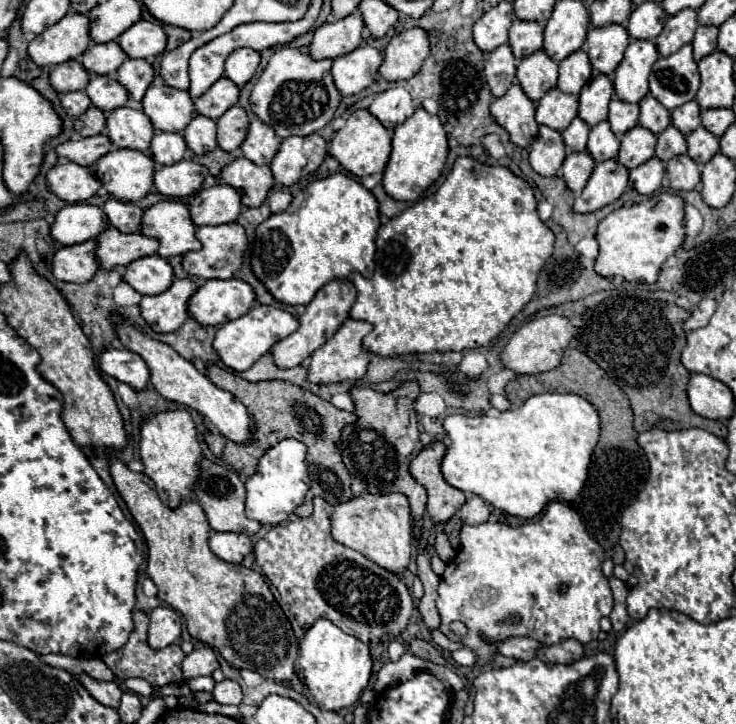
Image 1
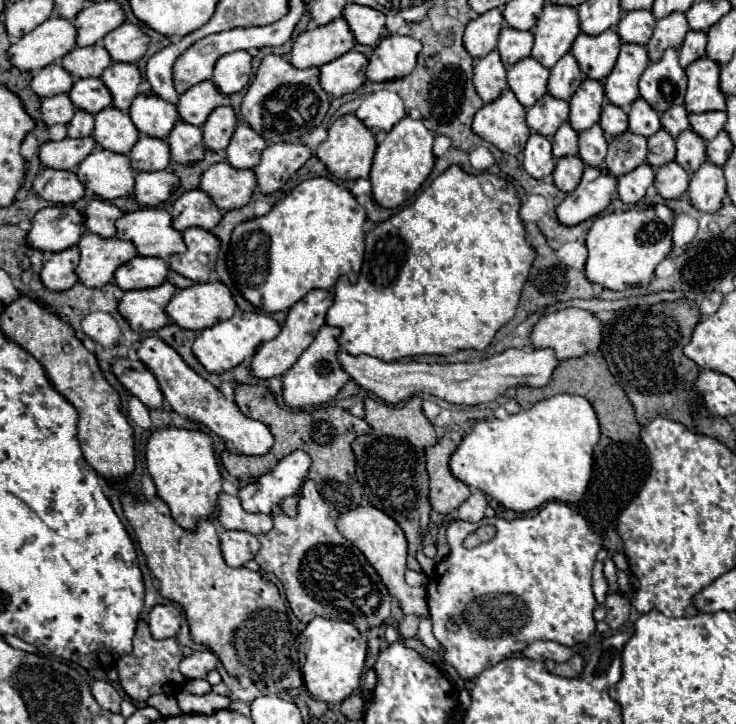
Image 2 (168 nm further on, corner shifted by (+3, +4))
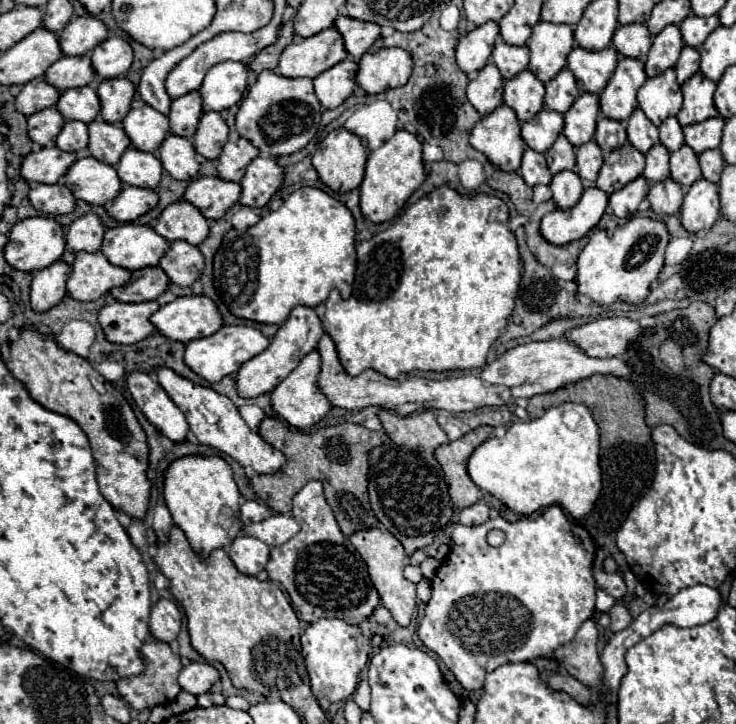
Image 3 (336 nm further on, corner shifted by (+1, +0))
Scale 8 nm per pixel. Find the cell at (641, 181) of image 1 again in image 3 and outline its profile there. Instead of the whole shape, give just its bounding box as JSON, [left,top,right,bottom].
[610,176,650,218]

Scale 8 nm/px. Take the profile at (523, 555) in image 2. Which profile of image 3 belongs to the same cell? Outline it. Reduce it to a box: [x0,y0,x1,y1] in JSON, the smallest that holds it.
[418,506,596,690]

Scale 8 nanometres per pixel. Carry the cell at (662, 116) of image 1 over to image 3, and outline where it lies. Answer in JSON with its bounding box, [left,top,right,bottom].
[626,110,660,152]

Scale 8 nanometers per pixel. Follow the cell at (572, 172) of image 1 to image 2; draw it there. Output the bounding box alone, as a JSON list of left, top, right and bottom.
[554,156,584,192]

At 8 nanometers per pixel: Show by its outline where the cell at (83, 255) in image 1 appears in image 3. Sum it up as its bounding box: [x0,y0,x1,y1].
[30,260,72,312]

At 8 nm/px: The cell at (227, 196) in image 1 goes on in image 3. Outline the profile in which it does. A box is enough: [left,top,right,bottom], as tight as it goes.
[156,200,210,244]

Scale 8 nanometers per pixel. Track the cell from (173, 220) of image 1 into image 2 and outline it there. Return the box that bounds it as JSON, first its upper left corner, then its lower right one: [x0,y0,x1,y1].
[114,208,184,258]

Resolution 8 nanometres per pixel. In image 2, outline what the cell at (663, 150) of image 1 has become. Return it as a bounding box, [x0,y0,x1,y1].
[646,130,676,168]

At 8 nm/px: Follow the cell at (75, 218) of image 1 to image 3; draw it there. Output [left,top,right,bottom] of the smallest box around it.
[4,216,66,272]

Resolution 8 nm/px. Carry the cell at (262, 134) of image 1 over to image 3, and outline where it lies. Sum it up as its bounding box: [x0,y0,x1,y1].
[218,138,258,182]

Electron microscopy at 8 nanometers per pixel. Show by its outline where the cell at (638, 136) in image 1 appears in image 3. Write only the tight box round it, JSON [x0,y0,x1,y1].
[596,142,644,194]

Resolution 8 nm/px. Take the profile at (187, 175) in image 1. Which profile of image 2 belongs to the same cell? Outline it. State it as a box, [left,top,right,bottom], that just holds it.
[130,170,180,206]

